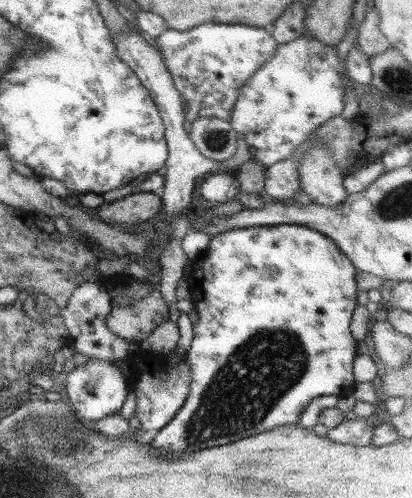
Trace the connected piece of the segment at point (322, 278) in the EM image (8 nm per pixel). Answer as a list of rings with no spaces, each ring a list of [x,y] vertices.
[[[278,224],[235,228],[212,236],[206,249],[197,259],[199,260],[197,262],[198,269],[192,269],[189,278],[186,279],[197,320],[192,327],[193,338],[189,350],[180,353],[189,367],[188,393],[173,418],[158,430],[149,443],[150,446],[153,446],[155,450],[161,450],[161,454],[177,456],[177,454],[191,452],[197,448],[229,444],[278,426],[297,425],[300,414],[305,410],[309,401],[317,396],[341,397],[352,394],[355,380],[351,372],[351,363],[357,354],[355,353],[355,340],[351,336],[349,325],[352,312],[357,306],[356,268],[329,237],[301,225]]]

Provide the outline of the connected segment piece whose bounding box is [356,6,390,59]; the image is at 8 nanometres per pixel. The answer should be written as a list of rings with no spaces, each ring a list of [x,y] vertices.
[[[370,6],[366,10],[363,23],[357,29],[356,45],[365,57],[377,56],[390,48],[388,41],[382,36],[378,28],[379,14]]]

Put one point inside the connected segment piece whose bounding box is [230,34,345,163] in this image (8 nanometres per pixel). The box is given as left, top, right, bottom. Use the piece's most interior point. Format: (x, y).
(295, 91)

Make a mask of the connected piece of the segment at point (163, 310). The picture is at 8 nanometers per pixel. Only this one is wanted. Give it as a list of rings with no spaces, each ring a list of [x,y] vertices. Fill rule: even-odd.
[[[156,286],[149,287],[147,295],[135,300],[134,305],[135,308],[111,306],[105,324],[118,337],[139,342],[168,320],[168,309]]]

